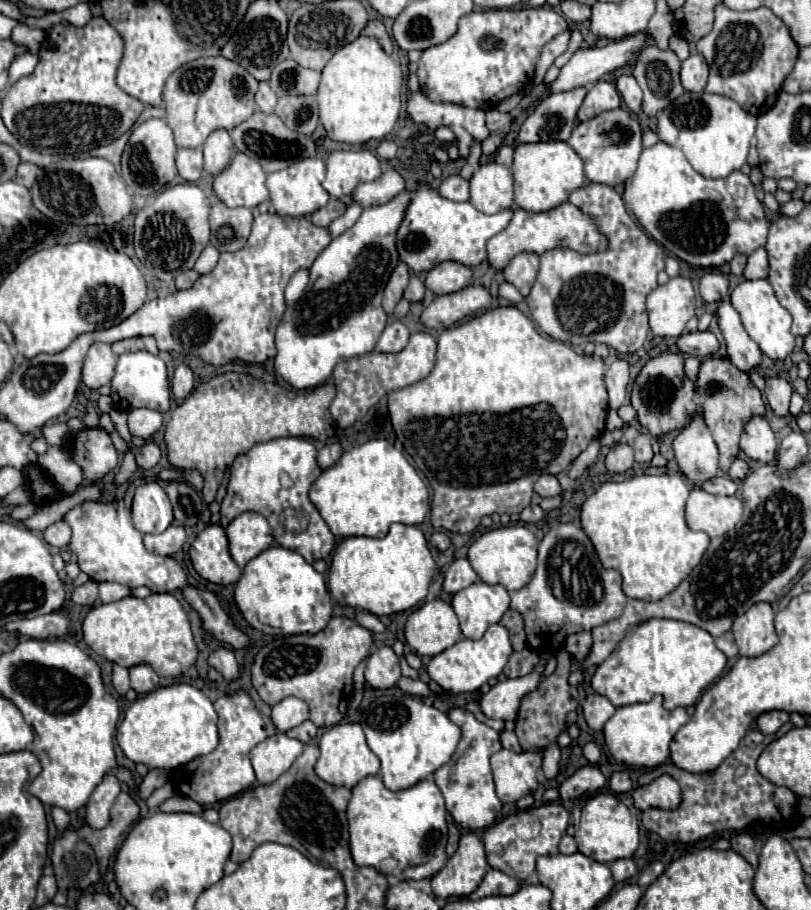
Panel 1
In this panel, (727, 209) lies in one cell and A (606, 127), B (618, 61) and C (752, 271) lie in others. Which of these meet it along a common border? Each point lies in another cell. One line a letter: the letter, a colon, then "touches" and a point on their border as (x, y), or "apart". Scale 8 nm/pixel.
A: touches (636, 164)
B: apart
C: touches (755, 249)

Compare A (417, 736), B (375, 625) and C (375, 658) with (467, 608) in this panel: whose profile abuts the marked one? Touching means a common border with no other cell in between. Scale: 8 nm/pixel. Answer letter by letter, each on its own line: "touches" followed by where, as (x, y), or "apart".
A: apart
B: apart
C: apart

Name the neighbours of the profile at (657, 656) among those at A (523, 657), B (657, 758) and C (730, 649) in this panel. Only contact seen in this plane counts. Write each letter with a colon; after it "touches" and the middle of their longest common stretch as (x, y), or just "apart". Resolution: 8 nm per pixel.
A: apart
B: touches (651, 699)
C: touches (720, 649)

